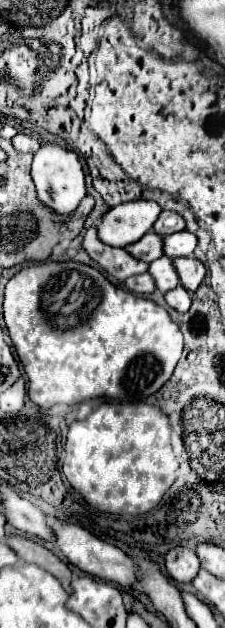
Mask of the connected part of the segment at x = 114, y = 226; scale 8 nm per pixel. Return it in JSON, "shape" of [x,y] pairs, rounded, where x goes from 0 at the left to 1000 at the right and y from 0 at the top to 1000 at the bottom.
{"shape":[[[591,318],[493,331],[440,363],[440,382],[484,392],[564,392],[653,373],[716,341],[716,328],[671,318]]]}

